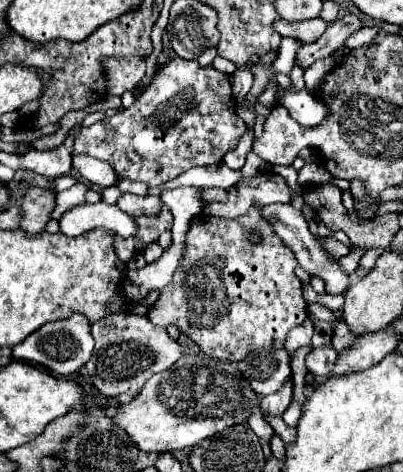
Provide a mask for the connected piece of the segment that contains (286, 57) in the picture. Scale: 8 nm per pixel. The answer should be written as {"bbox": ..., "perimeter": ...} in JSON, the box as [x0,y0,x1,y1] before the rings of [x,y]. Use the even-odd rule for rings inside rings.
{"bbox":[270,38,296,74],"perimeter":[[[282,38],[280,50],[276,54],[276,58],[270,62],[270,68],[274,70],[274,74],[290,74],[296,62],[296,38]]]}

